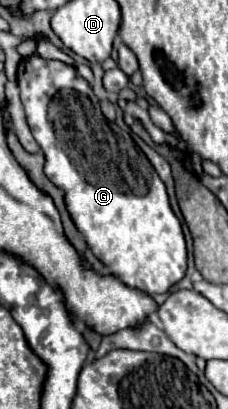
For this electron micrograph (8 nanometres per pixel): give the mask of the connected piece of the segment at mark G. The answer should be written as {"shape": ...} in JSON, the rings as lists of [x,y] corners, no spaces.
{"shape":[[[31,54],[19,62],[17,84],[21,90],[21,102],[25,106],[29,128],[47,160],[45,176],[65,192],[67,210],[91,252],[125,286],[143,290],[147,294],[169,292],[169,288],[183,280],[187,272],[187,248],[181,222],[171,210],[165,184],[159,180],[147,156],[131,140],[129,134],[117,130],[101,114],[93,88],[85,78],[79,76],[73,66]]]}

